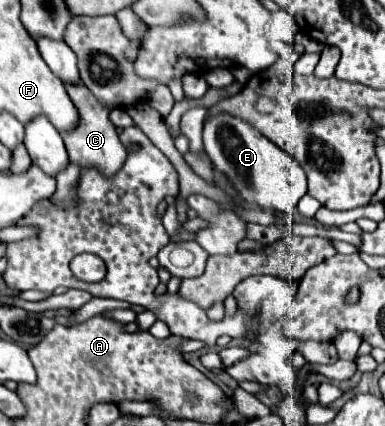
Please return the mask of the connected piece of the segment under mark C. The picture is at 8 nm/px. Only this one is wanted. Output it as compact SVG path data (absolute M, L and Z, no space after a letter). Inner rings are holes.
M65 85L65 87L67 87L67 93L69 93L71 101L79 109L79 117L81 117L81 123L75 131L63 133L65 147L67 147L71 163L79 165L81 169L87 169L87 167L97 169L103 177L117 175L119 169L123 167L125 159L127 159L127 149L121 143L115 125L109 121L109 111L111 109L107 109L107 105L99 105L99 101L95 101L93 93L87 87L83 87L83 89L75 89L75 85Z

